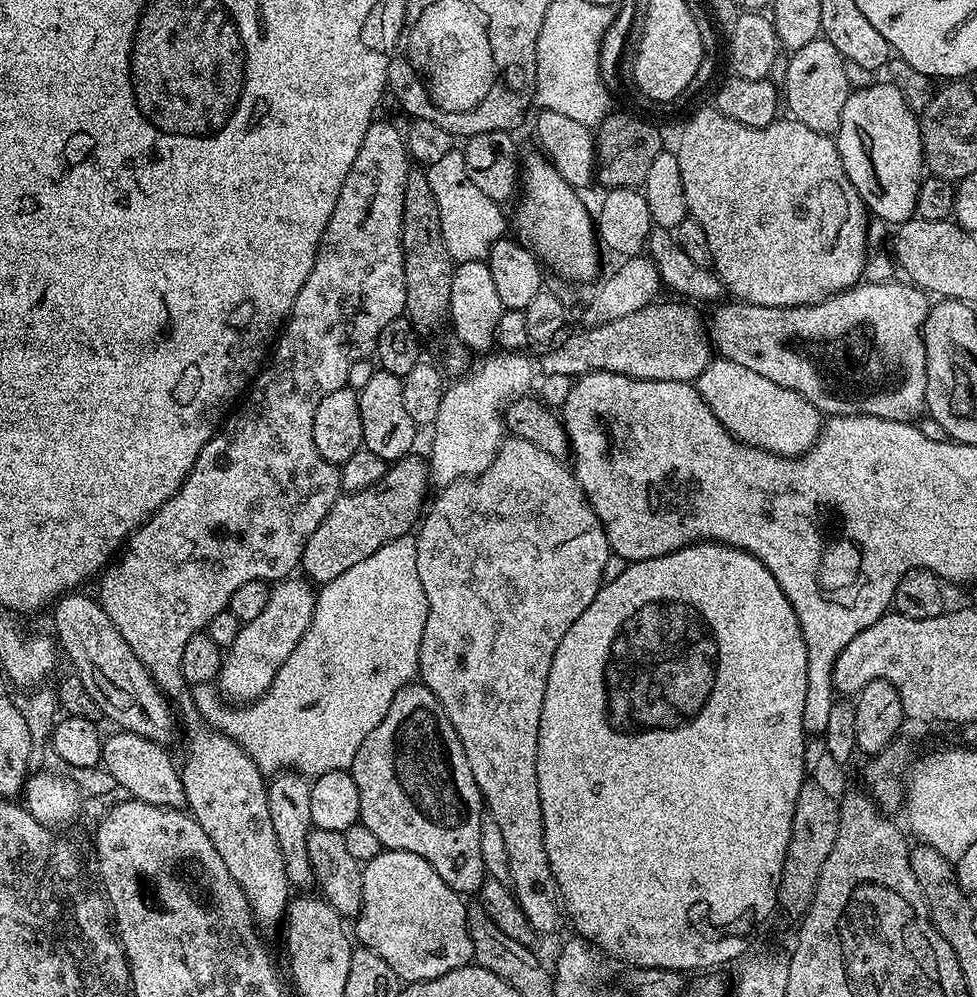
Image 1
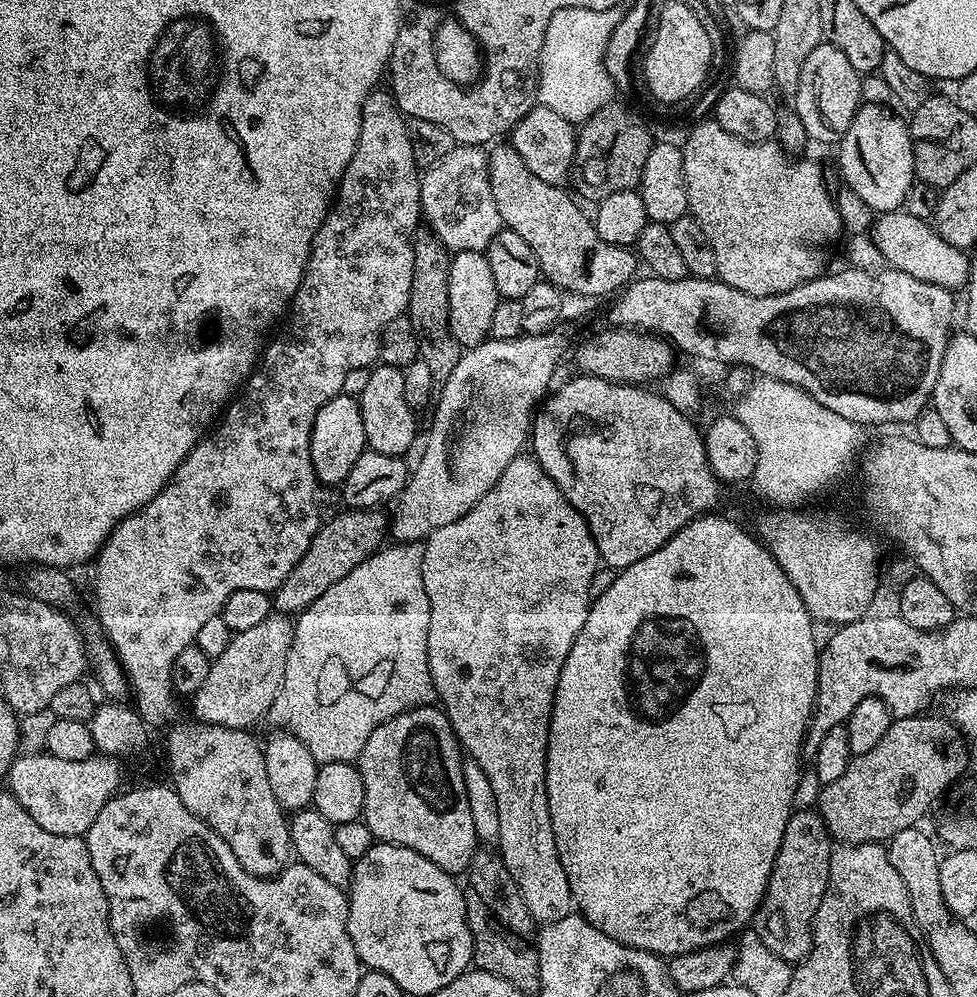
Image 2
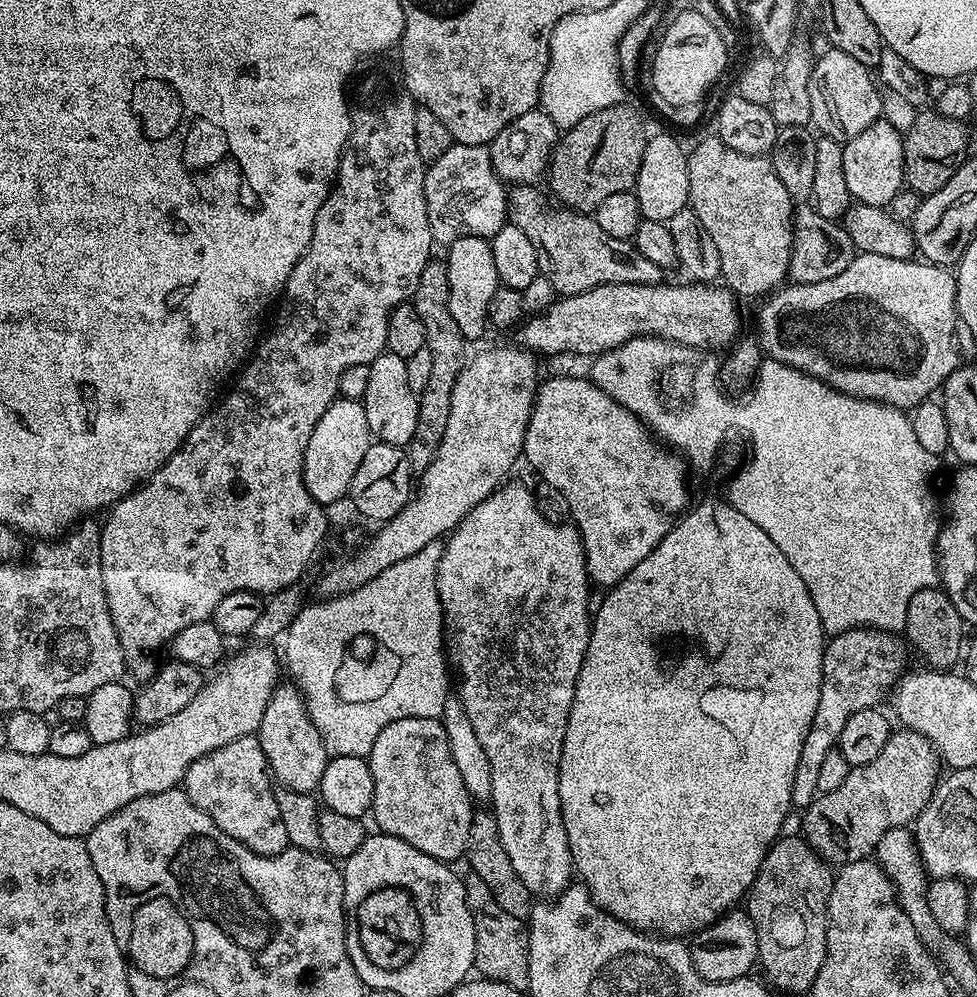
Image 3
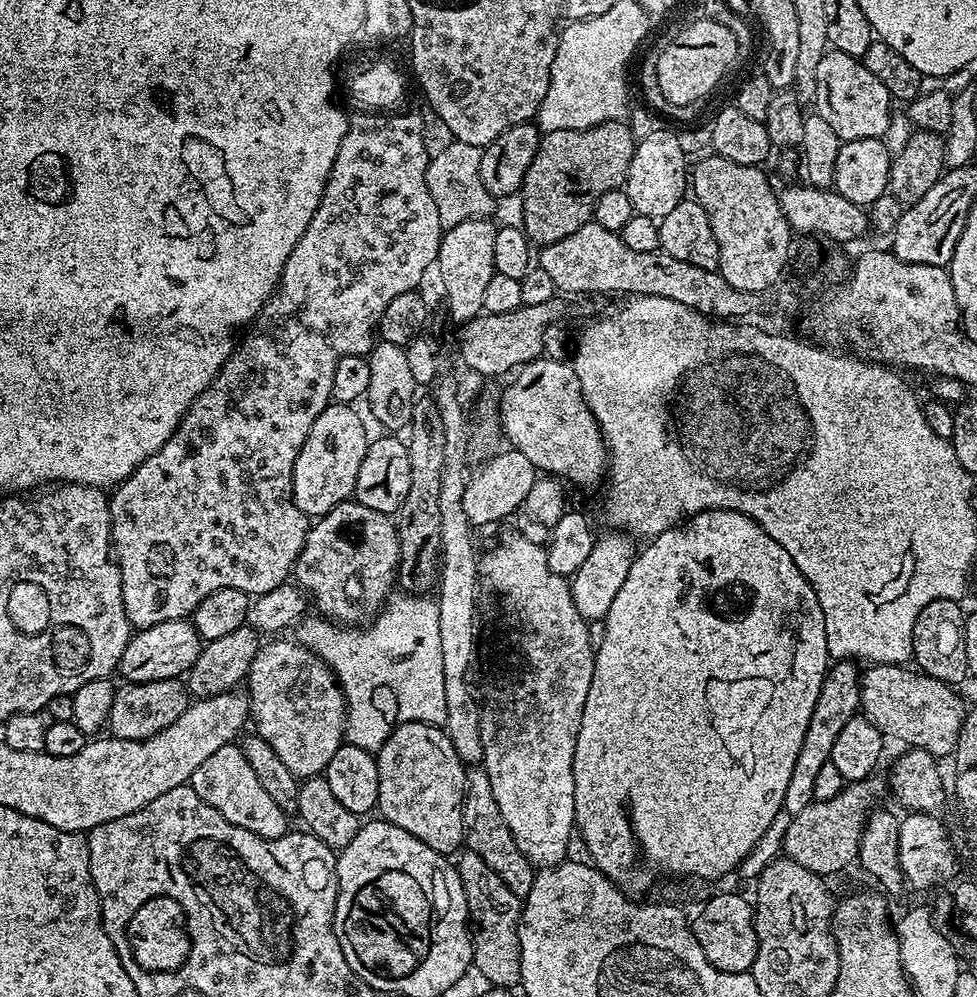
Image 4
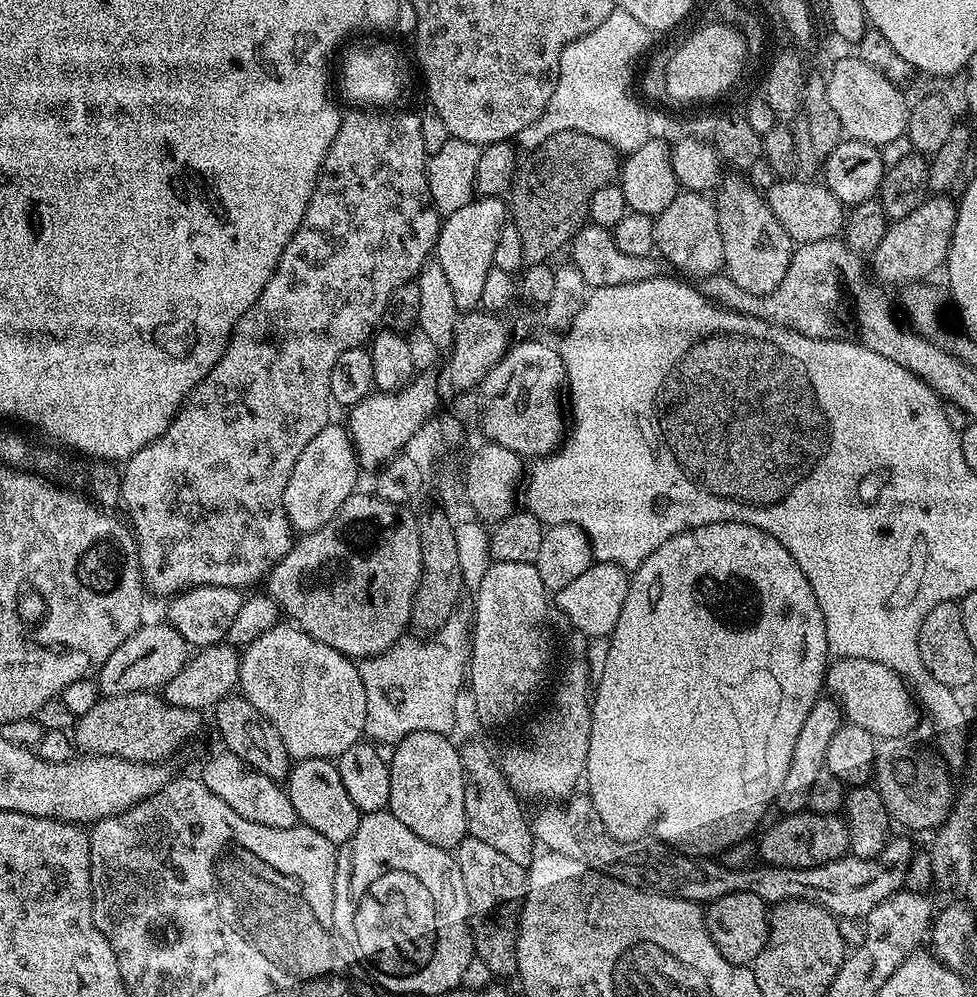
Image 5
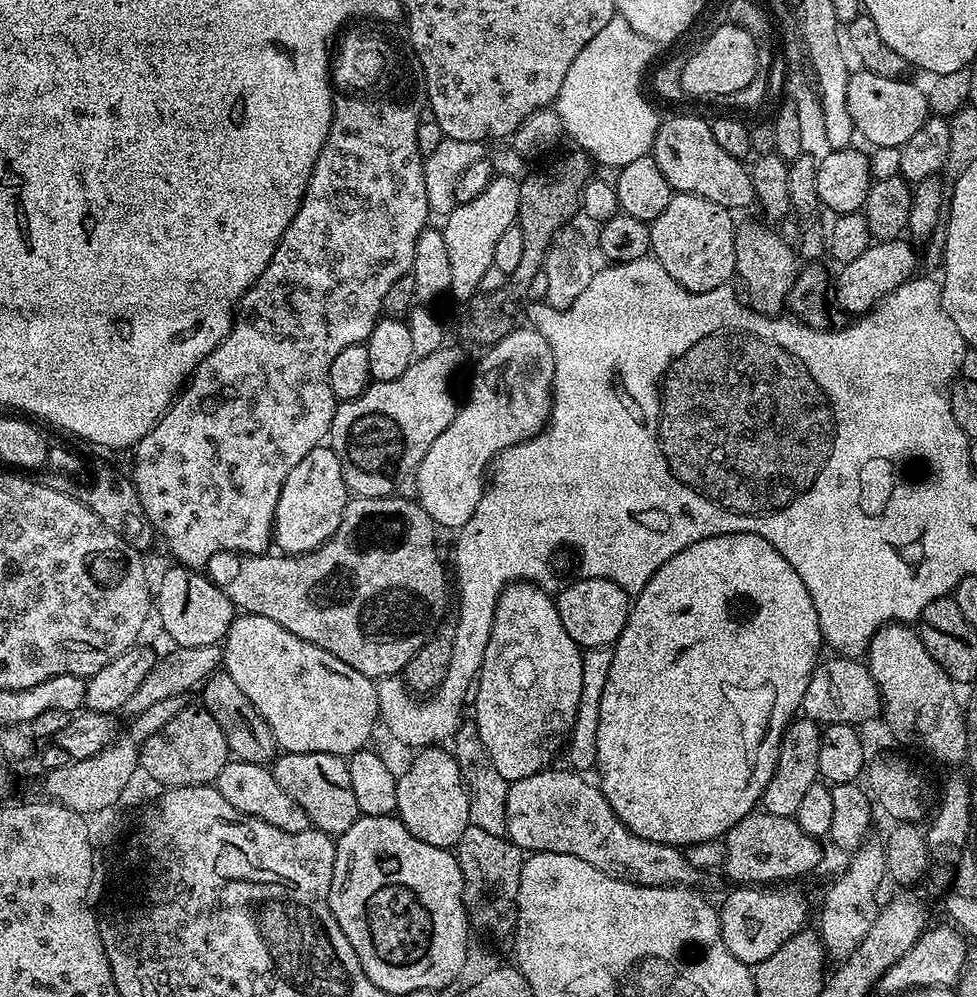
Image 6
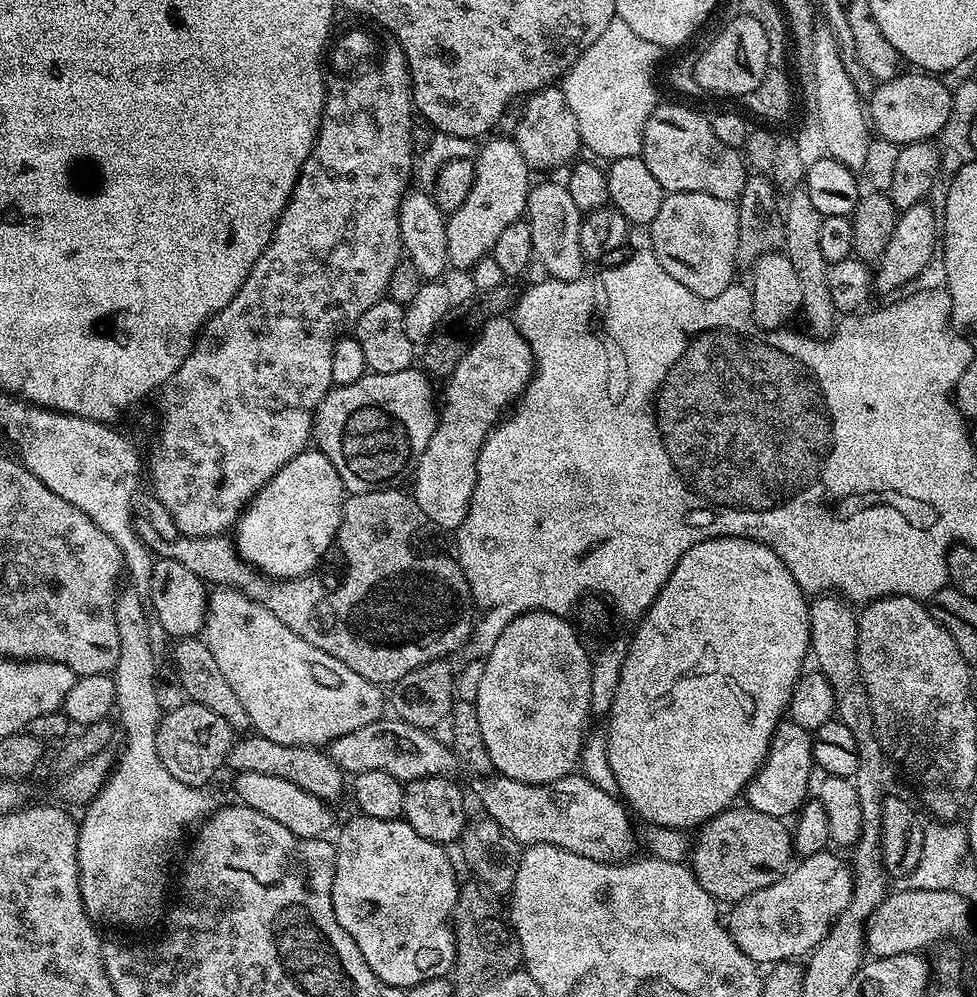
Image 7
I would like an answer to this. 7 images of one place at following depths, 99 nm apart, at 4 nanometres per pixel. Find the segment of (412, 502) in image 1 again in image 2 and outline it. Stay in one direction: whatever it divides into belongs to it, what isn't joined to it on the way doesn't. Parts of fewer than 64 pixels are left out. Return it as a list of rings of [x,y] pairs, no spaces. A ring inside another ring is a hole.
[[[375,507],[353,508],[343,511],[338,513],[337,516],[335,513],[331,518],[325,520],[324,525],[318,530],[318,534],[314,534],[314,542],[310,542],[310,550],[306,550],[306,554],[302,554],[298,566],[294,566],[294,570],[290,570],[288,577],[276,589],[274,608],[277,613],[299,614],[303,612],[315,600],[322,598],[322,594],[326,594],[326,590],[330,590],[330,586],[334,586],[334,582],[338,582],[338,578],[346,578],[346,574],[350,574],[350,570],[354,570],[354,566],[358,566],[366,558],[370,558],[380,551],[385,543],[386,533],[389,531],[389,517],[387,515],[384,517],[380,510]]]

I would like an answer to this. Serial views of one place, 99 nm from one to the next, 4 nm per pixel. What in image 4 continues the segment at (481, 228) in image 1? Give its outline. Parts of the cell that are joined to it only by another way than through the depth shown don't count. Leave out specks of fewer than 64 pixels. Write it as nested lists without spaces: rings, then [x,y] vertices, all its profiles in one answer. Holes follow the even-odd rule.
[[[461,140],[455,141],[438,157],[429,159],[426,170],[426,186],[430,186],[430,198],[438,209],[441,229],[458,226],[458,222],[483,220],[491,217],[494,198],[482,186],[482,174],[479,172],[481,149],[470,146]]]

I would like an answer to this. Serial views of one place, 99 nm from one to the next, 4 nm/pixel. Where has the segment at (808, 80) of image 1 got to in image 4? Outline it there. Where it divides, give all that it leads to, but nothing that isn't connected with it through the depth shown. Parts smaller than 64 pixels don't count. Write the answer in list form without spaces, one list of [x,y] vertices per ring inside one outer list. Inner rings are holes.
[[[830,50],[818,66],[815,111],[834,129],[841,142],[883,137],[894,111],[892,95],[866,70],[863,59]]]

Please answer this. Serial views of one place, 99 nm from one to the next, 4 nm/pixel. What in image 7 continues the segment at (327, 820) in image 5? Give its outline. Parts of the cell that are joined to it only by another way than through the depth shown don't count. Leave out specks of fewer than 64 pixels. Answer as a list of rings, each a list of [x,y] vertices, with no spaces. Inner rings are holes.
[[[249,734],[235,741],[228,755],[227,767],[233,768],[233,773],[253,772],[254,774],[270,774],[278,778],[286,778],[286,782],[294,782],[294,786],[302,786],[302,790],[306,790],[310,794],[314,794],[314,798],[325,802],[333,802],[339,798],[343,792],[346,792],[346,784],[344,788],[344,780],[346,774],[328,756],[327,751],[320,746],[309,746],[306,744],[283,744],[282,742],[270,742],[270,738],[262,738],[255,734]]]

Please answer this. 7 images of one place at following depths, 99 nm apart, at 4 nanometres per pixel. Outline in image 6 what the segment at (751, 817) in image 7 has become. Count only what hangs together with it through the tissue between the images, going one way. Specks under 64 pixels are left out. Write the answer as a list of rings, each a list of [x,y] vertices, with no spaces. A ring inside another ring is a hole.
[[[753,810],[723,837],[726,858],[722,869],[736,886],[772,886],[775,880],[792,880],[804,876],[820,864],[821,841],[806,834],[791,816],[775,816],[763,810]]]

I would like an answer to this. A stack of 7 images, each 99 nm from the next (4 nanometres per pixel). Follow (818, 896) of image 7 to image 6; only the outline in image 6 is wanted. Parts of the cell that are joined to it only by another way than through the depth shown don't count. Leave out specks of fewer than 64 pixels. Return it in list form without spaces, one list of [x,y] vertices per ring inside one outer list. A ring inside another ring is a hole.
[[[736,886],[731,889],[733,892],[729,894],[724,900],[724,905],[719,905],[718,911],[720,913],[720,933],[722,934],[722,942],[726,944],[726,950],[730,950],[730,954],[734,954],[734,958],[738,958],[742,963],[755,966],[762,963],[766,958],[770,958],[770,954],[774,954],[783,946],[791,936],[796,935],[805,927],[804,924],[808,920],[808,904],[796,892],[772,892],[776,890],[765,890],[760,886]]]

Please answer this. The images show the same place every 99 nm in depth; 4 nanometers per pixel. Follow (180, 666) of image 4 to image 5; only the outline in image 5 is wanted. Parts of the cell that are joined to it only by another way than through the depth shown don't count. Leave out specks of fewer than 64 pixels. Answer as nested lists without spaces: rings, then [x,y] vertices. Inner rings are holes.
[[[167,622],[161,624],[145,623],[106,662],[100,667],[98,683],[104,696],[121,696],[131,692],[151,692],[163,689],[165,684],[182,670],[182,666],[190,658],[190,645],[184,641],[182,634],[174,630]]]

